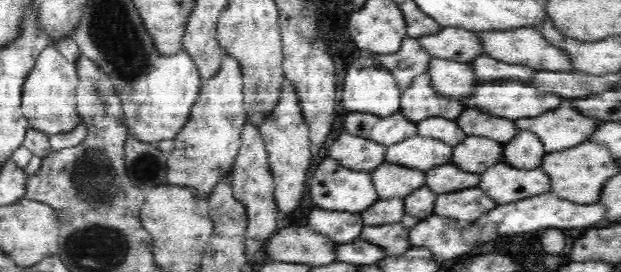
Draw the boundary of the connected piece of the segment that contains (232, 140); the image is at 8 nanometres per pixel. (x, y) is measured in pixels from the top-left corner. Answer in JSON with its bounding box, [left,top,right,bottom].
[166,55,246,199]

